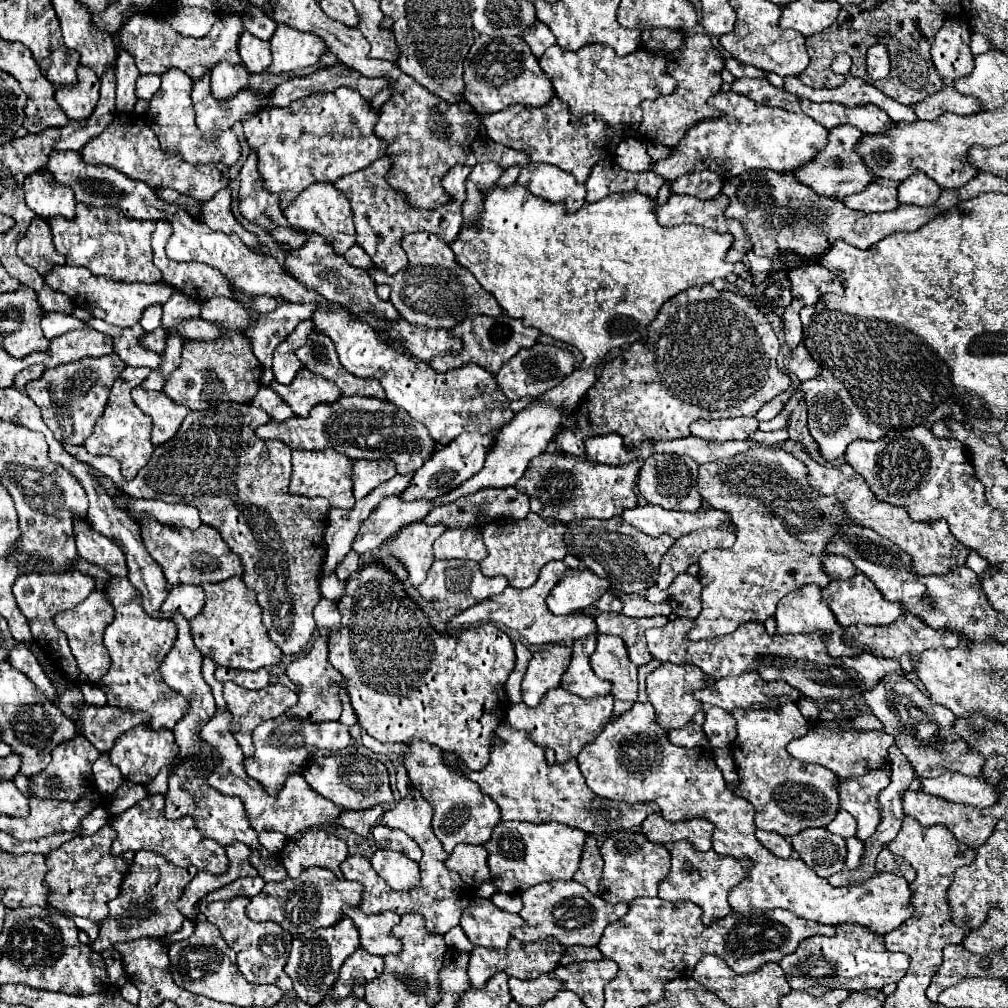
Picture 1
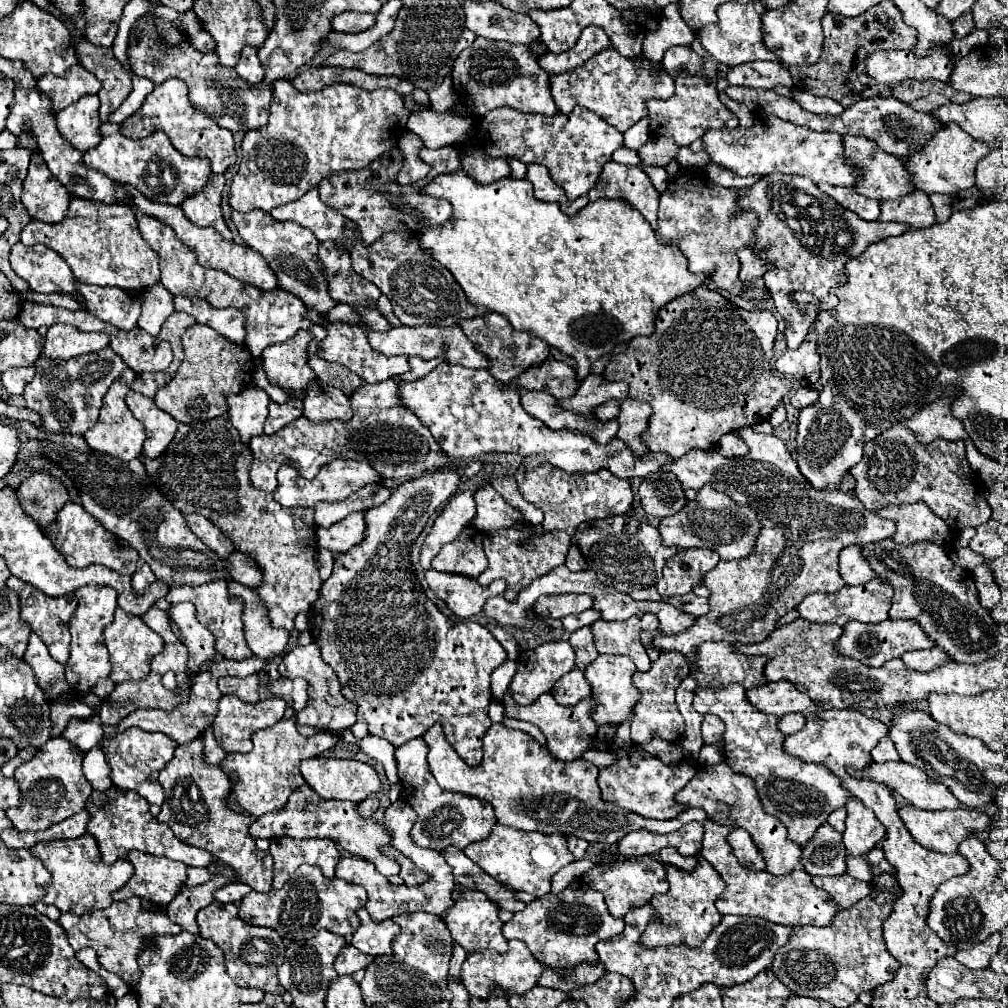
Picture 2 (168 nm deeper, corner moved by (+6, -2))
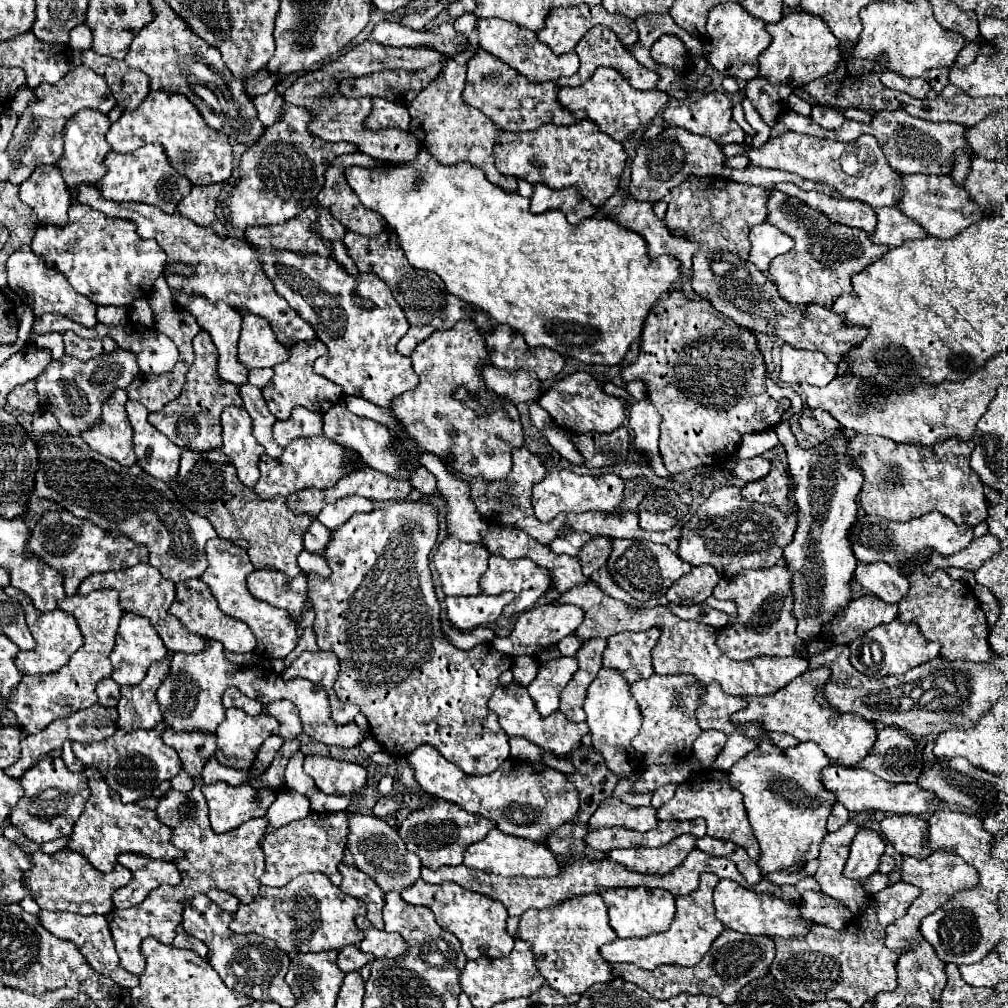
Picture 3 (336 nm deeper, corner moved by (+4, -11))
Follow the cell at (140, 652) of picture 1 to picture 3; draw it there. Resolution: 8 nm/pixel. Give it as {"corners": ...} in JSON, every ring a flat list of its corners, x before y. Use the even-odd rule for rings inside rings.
{"corners":[[125,612,121,622,119,622,119,632,117,632,115,648,111,652,111,662,113,662,113,668,115,668,111,678,117,684,121,684,121,686,135,686,135,684,139,684,145,678,147,668,151,666,151,662,163,660,165,656,167,656,167,648,159,640,159,634,153,630,149,620]]}

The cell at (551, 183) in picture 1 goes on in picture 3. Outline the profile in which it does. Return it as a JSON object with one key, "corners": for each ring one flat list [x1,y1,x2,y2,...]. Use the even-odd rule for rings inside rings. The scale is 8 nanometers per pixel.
{"corners":[[535,184,531,196,531,212,541,214,547,210,561,210,571,224,579,224,583,218,599,214,599,208,593,208,589,200,581,198,577,188,551,190,545,188,545,184]]}

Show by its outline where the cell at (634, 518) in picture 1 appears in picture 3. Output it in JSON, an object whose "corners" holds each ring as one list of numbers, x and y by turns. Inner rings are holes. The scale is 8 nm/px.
{"corners":[[723,486,693,512,681,528,677,554,691,566,711,564,727,578,749,568,771,568,783,558,783,548,793,540,797,516,785,516,771,504,743,500,737,486]]}

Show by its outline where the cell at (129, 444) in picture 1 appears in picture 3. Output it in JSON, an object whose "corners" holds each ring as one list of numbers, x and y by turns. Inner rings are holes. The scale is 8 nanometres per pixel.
{"corners":[[117,388,105,402,103,402,103,416,101,420,81,438,99,454,117,460,123,466,137,464,137,456,133,456,133,430,129,428,125,402,127,392]]}

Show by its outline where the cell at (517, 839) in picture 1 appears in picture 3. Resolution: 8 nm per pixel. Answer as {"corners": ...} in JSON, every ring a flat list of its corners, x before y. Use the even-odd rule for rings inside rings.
{"corners":[[493,828,485,840,471,844,465,850,465,866,469,868,477,868,489,874,497,874,497,876,505,876,505,878,515,878,515,876,523,876,523,878,539,878,539,876,557,876,561,874,561,862,555,858,555,854,543,846,543,844,535,844,531,840,525,838,517,838,517,836,509,836,497,828]]}

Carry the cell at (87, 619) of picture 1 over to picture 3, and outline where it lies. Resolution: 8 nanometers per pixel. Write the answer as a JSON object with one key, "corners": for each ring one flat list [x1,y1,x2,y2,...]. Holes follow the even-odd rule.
{"corners":[[95,590,87,596,81,596,81,594,65,596,59,600,57,608,75,616,77,626,85,638,85,644,77,650,77,654,71,656,69,664,65,664,61,670,51,674,41,674,41,676,25,676,17,686,17,690,13,690,7,706,17,714,19,724,29,734,43,730,49,722,57,718,65,718,78,710,97,704,95,686,101,678,109,678,113,672,109,654,115,646,117,626,123,616,123,610,119,608,117,590],[43,710,49,710,49,712,43,712]]}

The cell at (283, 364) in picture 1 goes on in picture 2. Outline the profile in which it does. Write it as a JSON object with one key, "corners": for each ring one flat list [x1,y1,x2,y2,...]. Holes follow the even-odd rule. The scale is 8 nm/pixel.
{"corners":[[299,331,289,341,265,347,261,353,269,383,279,385,295,399,303,399,307,385,315,379,315,371,307,365,307,345,311,341,311,331]]}

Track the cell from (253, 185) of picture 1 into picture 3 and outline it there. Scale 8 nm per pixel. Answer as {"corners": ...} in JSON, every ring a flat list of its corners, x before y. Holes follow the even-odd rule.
{"corners":[[251,248,257,258,261,260,263,272,267,276,267,280,273,284,275,292,279,296,283,296,287,300,287,304,303,318,307,320,313,330,317,332,317,338,327,346,327,354,315,360,315,370,333,380,335,384,339,384,343,388,345,394,353,394,359,398,365,398,377,406,387,408,391,398,417,388,419,378,413,372,411,366,411,358,401,356,395,346,397,342,407,334,409,324,407,318,401,310,401,306,395,302,395,298,391,296,389,286,379,280,373,274,359,274,357,278,349,276,339,264,335,264,333,258,323,258,323,256,297,256,297,252,261,252,261,248],[353,292,357,292,363,298,373,300,373,310,365,310,357,304,353,304]]}

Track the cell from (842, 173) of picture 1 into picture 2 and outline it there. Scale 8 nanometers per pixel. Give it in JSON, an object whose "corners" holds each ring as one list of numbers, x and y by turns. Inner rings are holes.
{"corners":[[849,135,849,137,845,137,845,147,847,147,847,159,851,159,853,165,861,169,861,181,855,187,861,191,861,195,867,195,877,201,887,201,887,199,899,199,903,195,909,195,917,189,911,181,913,179,911,173,901,163,901,159,895,159,893,155,879,151,879,147,875,147,875,143,871,143,871,139]]}

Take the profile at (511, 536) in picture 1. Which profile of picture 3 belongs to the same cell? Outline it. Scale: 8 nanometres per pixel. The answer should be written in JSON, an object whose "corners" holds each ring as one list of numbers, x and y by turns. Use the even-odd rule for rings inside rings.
{"corners":[[489,556,489,568,481,578,485,594,515,592,515,600,505,606,505,616,521,614,533,608,539,598,549,590,549,572,531,560,505,560,503,556]]}

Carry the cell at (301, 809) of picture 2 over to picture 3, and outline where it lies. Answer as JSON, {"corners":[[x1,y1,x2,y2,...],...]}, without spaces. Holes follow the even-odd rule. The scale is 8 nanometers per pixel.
{"corners":[[345,812,349,820,349,836,347,836,347,848,355,858,355,866,371,876,383,892,397,890,401,892,403,888,409,888,421,872,421,862,415,854,407,852,405,842,397,834,395,828,391,828,385,820,375,818,375,816,363,816,359,812]]}

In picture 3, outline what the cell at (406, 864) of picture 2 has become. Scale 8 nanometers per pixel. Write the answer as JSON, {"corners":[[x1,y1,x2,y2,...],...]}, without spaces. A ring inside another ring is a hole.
{"corners":[[417,880,413,888,405,888,405,892,401,892,401,898,409,904,421,904,431,908,435,912,437,924,459,938,461,948,469,960,475,960,481,956,489,956,489,958,507,956,515,944,515,938,509,936,505,930,505,922,507,922,505,906,501,902,489,900,487,896,465,890,455,882,433,886,425,880]]}

